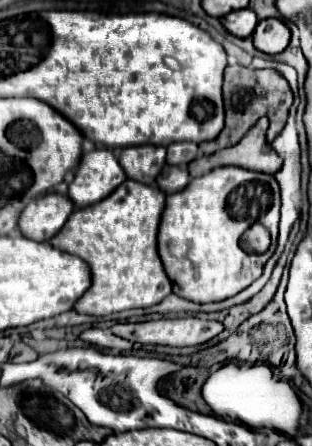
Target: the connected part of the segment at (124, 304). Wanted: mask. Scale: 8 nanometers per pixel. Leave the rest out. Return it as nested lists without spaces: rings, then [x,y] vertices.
[[[125,180],[105,200],[83,210],[77,208],[75,216],[65,224],[65,234],[61,230],[51,238],[51,244],[57,248],[83,256],[91,264],[93,286],[75,306],[77,312],[107,316],[129,308],[149,308],[173,292],[173,284],[157,252],[157,232],[165,202],[167,194],[159,186]]]

